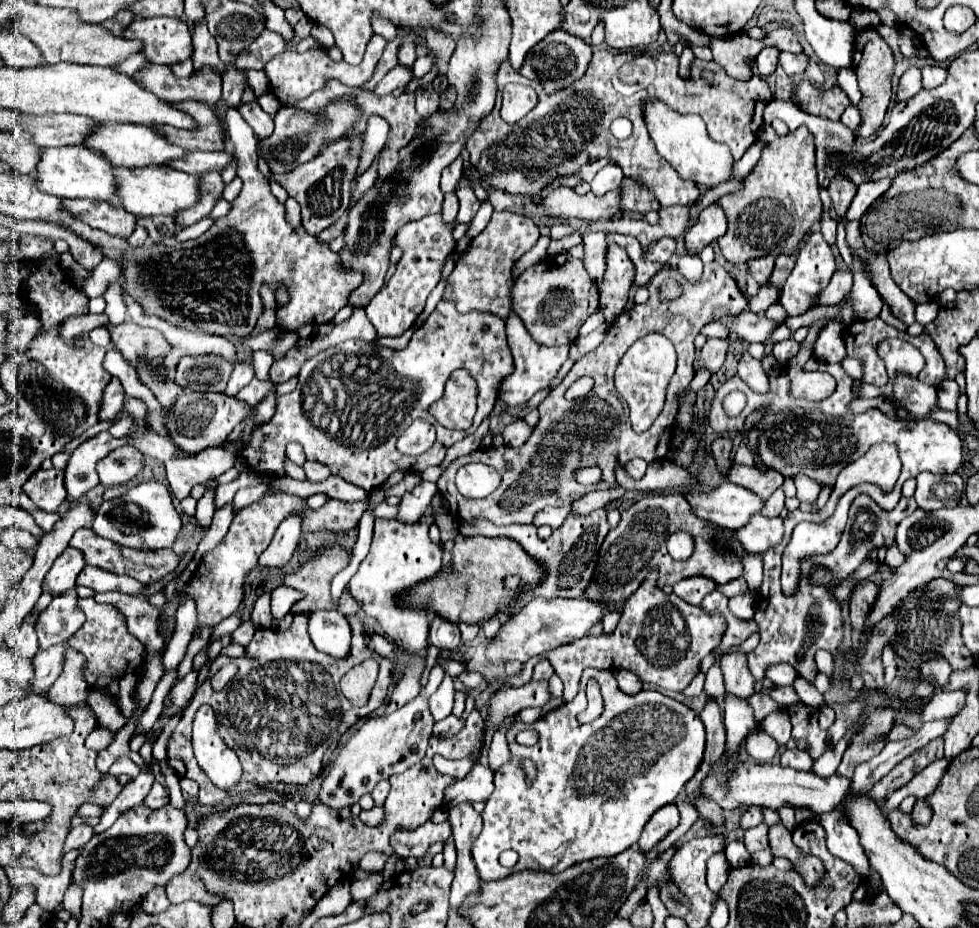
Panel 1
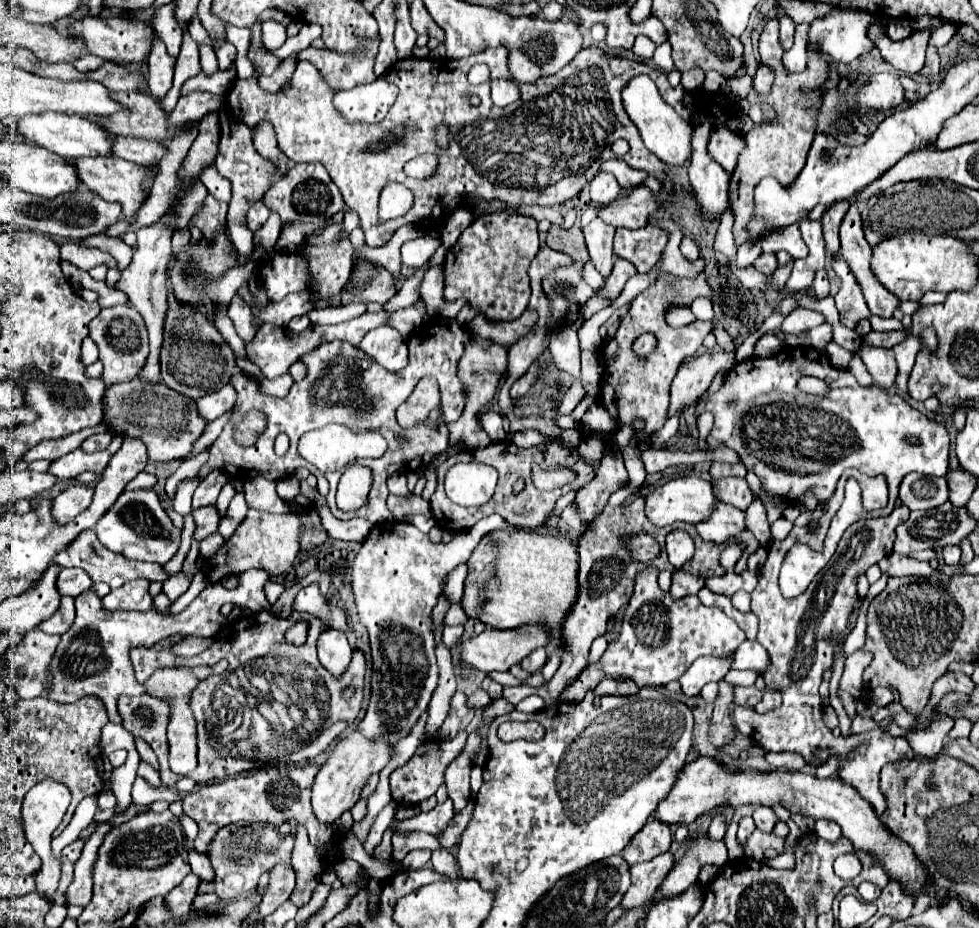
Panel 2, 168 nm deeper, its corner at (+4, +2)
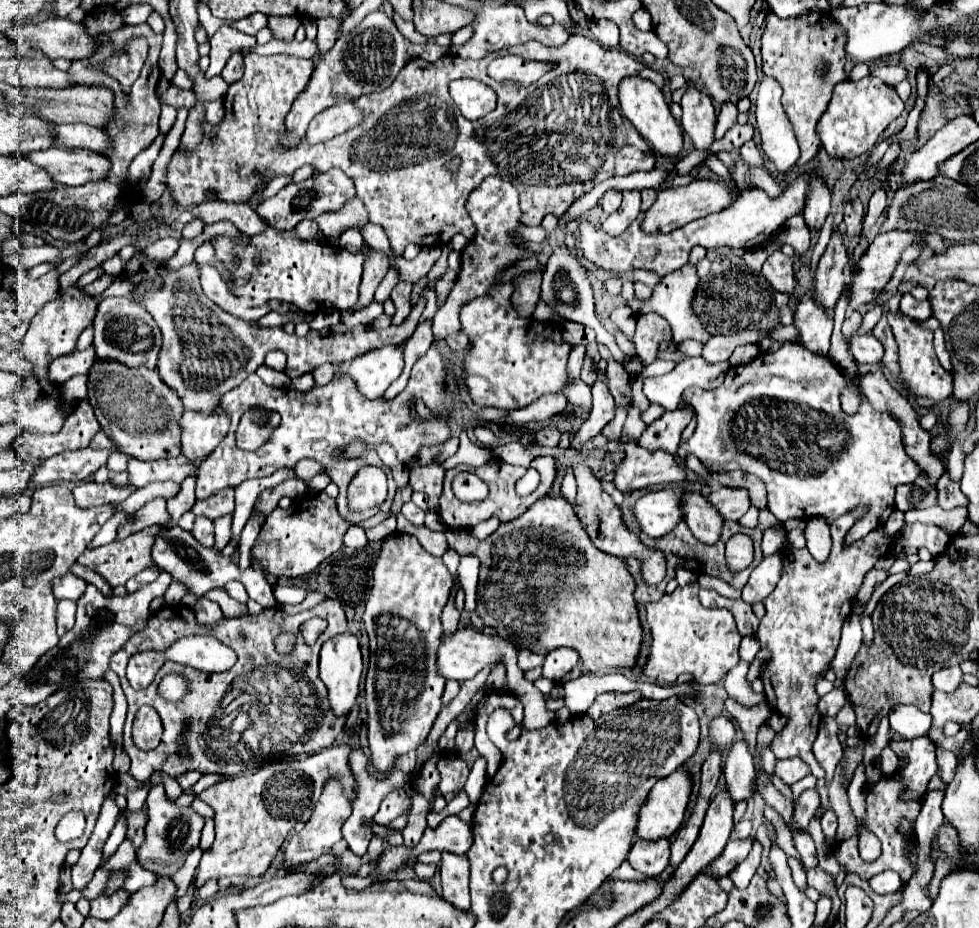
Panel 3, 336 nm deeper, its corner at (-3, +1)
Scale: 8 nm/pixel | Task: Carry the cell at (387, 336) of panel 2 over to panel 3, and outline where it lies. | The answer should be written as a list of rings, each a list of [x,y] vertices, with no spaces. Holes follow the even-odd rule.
[[[392,345],[360,355],[360,359],[352,359],[344,371],[366,399],[378,399],[384,395],[388,385],[400,377],[402,367],[402,349]]]

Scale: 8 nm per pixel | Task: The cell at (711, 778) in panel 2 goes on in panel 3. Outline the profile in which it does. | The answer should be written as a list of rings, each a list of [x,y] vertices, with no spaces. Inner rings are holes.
[[[680,767],[678,771],[674,771],[668,777],[660,779],[650,789],[646,803],[638,811],[636,835],[640,839],[648,839],[648,841],[656,841],[656,839],[662,839],[662,837],[672,837],[678,831],[678,827],[682,825],[682,821],[684,821],[684,811],[686,811],[690,793],[692,793],[692,779],[690,779],[690,775],[686,773],[684,767]]]

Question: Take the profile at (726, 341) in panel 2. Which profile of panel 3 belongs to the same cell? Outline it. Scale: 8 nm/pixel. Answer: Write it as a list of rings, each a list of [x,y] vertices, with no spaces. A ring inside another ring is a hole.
[[[686,263],[684,267],[672,271],[670,275],[664,277],[662,283],[658,283],[654,287],[654,293],[648,301],[638,301],[634,297],[634,287],[630,281],[624,283],[622,287],[622,297],[624,301],[630,305],[630,309],[638,315],[644,315],[644,313],[658,313],[660,317],[664,317],[668,323],[670,323],[670,329],[672,329],[672,343],[682,343],[684,339],[708,339],[710,335],[704,331],[704,327],[700,327],[700,319],[696,319],[696,315],[692,315],[692,295],[694,295],[694,289],[698,285],[698,273],[696,273],[696,267],[692,263]]]

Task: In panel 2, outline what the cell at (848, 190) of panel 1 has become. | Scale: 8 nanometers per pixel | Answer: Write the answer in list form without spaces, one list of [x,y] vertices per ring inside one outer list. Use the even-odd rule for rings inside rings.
[[[841,200],[841,202],[833,202],[827,212],[823,214],[821,222],[823,222],[823,234],[825,234],[825,242],[827,242],[827,250],[831,254],[839,252],[839,226],[841,220],[845,216],[845,212],[849,210],[849,202]]]

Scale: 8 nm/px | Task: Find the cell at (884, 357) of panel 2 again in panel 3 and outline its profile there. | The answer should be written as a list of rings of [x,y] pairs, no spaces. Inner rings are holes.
[[[874,335],[854,337],[850,341],[850,351],[858,363],[868,363],[868,365],[878,365],[880,357],[884,355],[884,347],[880,347],[880,341]]]

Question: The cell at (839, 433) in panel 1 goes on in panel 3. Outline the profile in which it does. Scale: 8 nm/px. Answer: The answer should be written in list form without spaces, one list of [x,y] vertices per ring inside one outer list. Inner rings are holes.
[[[784,343],[770,355],[760,353],[750,363],[730,367],[724,375],[724,383],[714,391],[700,387],[688,387],[684,391],[684,401],[696,411],[698,427],[688,441],[680,443],[676,455],[682,461],[694,455],[712,473],[742,469],[758,475],[768,489],[768,509],[782,524],[788,519],[810,517],[838,519],[862,503],[868,511],[848,531],[846,541],[852,543],[886,523],[888,515],[894,511],[896,485],[912,483],[920,475],[920,469],[904,455],[900,425],[894,415],[872,411],[866,397],[856,415],[846,415],[842,411],[840,391],[846,385],[844,375],[840,375],[832,359],[808,351],[802,343]]]

